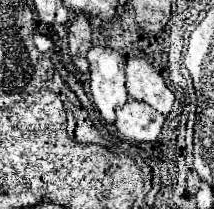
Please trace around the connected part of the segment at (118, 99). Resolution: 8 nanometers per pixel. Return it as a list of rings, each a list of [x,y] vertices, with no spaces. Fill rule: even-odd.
[[[92,47],[88,51],[90,63],[90,93],[100,115],[112,123],[116,107],[126,103],[124,87],[124,57],[110,47]]]

